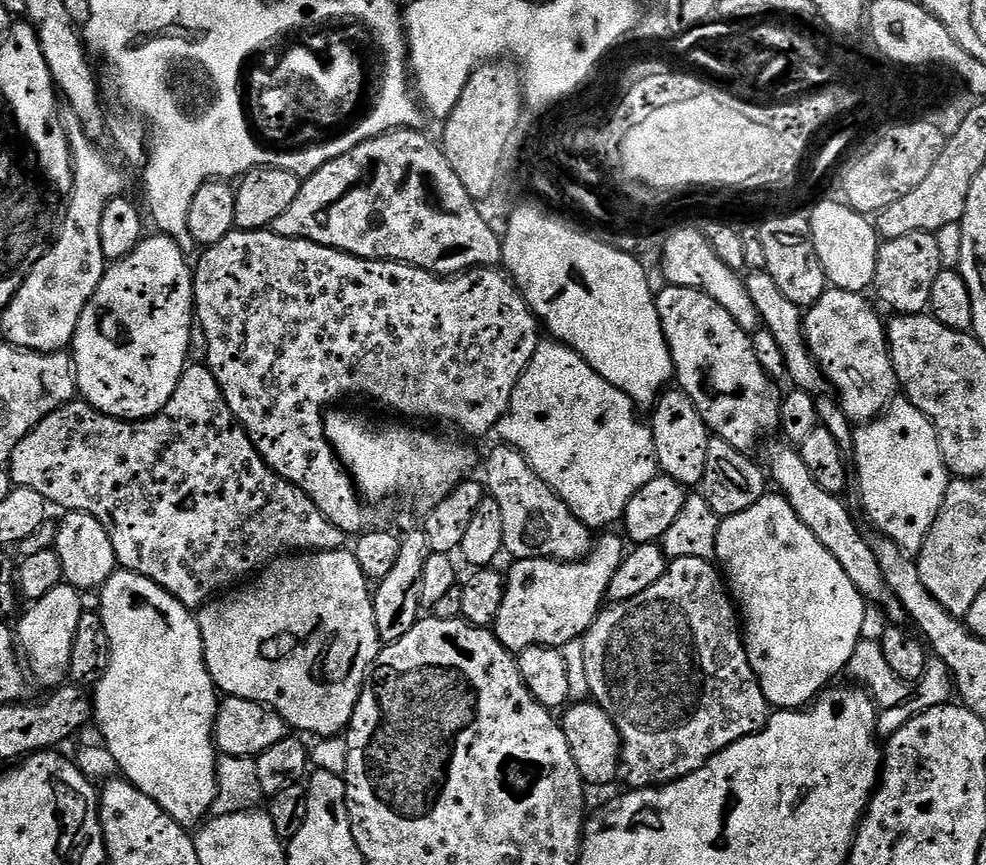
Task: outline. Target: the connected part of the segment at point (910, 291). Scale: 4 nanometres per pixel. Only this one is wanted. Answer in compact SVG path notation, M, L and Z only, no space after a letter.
M915 232L902 238L883 241L877 254L877 273L874 274L875 299L885 304L896 314L915 316L923 313L930 302L930 289L934 278L942 271L938 242L930 232Z

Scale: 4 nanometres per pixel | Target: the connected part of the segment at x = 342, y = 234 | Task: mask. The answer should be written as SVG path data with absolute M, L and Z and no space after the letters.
M420 130L385 132L373 140L349 147L346 154L322 165L301 183L298 198L286 214L272 223L271 231L280 236L313 240L367 260L397 260L432 272L453 277L471 268L496 268L502 260L502 236L488 225L479 212L477 201L466 194L458 174L445 158L439 143L431 144Z

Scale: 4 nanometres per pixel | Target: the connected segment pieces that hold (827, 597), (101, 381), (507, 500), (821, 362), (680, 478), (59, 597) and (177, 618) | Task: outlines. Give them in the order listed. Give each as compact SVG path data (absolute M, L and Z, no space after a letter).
M765 494L761 500L754 502L754 506L750 506L750 510L742 510L742 514L734 514L721 519L718 542L716 543L716 560L726 577L730 595L738 609L739 619L742 621L744 649L750 658L750 666L762 686L762 694L768 700L769 705L776 710L800 710L811 705L835 681L832 679L839 672L843 673L847 669L856 645L863 637L866 619L864 597L854 586L854 582L850 582L846 570L842 570L842 566L838 566L838 558L834 558L834 554L830 554L830 550L826 550L826 546L822 546L822 542L818 542L818 538L814 538L814 534L810 534L810 530L806 530L806 526L790 506L790 502L779 494L773 494L773 496Z
M159 234L145 235L139 246L129 256L115 261L105 271L98 290L94 290L94 298L90 298L86 310L82 310L80 321L78 322L78 330L74 334L70 345L70 355L76 362L76 387L85 404L91 404L93 408L97 408L102 414L117 416L120 420L144 420L147 416L158 414L166 406L166 402L170 402L170 398L182 378L184 369L189 363L188 347L190 346L190 334L194 327L193 275L193 265L190 263L189 257L182 254L178 242L174 242L168 236Z
M499 446L488 456L484 464L486 479L486 492L491 499L498 502L502 509L502 538L504 539L504 552L512 555L513 561L517 560L563 560L565 562L580 562L592 551L594 547L593 529L581 522L577 516L534 474L534 470L526 462L526 458L517 448Z
M829 287L827 292L822 294L822 298L818 298L818 302L813 304L811 308L804 312L804 337L808 340L808 349L812 351L812 356L816 360L818 365L824 372L824 378L828 381L829 385L834 389L835 395L840 401L842 410L846 414L846 418L851 420L853 425L863 426L872 423L877 416L881 416L882 413L887 412L888 405L898 396L898 381L896 378L896 371L892 369L892 355L888 349L888 334L886 331L885 321L880 321L878 313L872 309L873 301L868 296L858 292L847 292L846 290L838 289L836 287Z
M668 390L656 401L651 412L650 427L656 447L656 463L659 471L665 476L674 478L674 482L685 486L703 485L710 433L694 402L690 402L685 392Z
M65 582L50 590L41 600L35 601L32 608L20 620L18 628L18 648L23 659L28 659L27 667L44 684L60 686L65 683L70 666L70 650L74 646L74 630L78 630L78 618L82 611L81 593Z
M117 570L105 582L104 587L99 589L98 596L100 596L98 611L106 626L106 638L110 638L110 666L106 670L106 674L102 674L102 678L96 683L94 691L91 693L92 715L94 725L96 724L97 730L100 731L101 738L99 739L113 756L119 775L123 779L129 780L138 790L142 790L142 794L146 794L146 798L154 798L154 802L158 802L158 806L162 806L162 810L166 810L166 814L170 814L170 818L174 818L174 822L178 822L183 828L191 829L192 824L197 823L196 825L199 825L212 812L212 804L216 798L218 749L214 733L216 730L216 712L220 708L218 689L212 680L210 670L206 666L199 619L194 615L193 609L178 602L178 598L174 598L166 590L162 590L162 586L150 582L150 578L139 576L133 572Z

